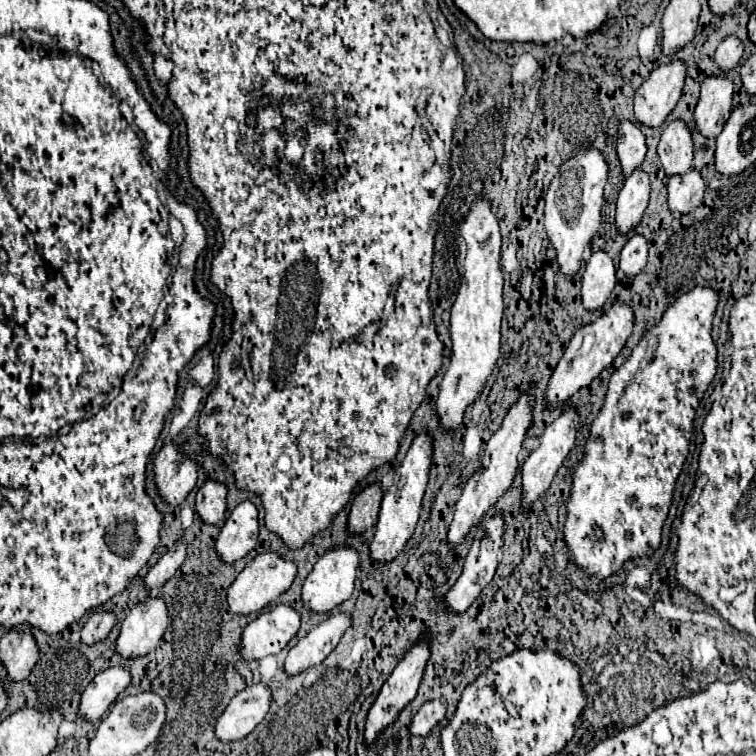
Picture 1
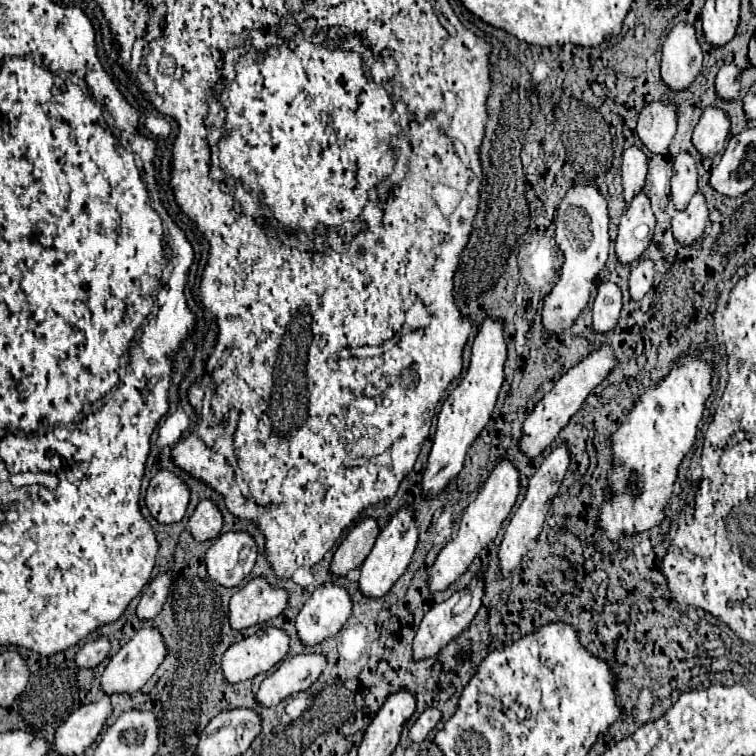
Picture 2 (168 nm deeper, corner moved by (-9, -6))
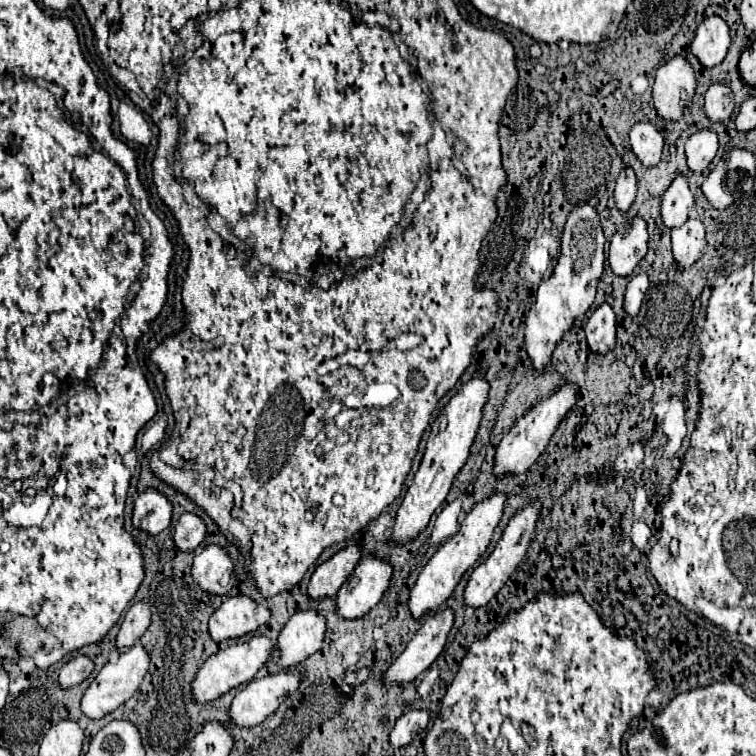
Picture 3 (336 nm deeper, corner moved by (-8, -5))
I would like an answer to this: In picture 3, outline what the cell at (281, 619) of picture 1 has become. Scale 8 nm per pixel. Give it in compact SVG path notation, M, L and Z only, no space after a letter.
M255 635L245 643L237 643L237 645L231 645L231 647L225 647L225 649L217 651L195 673L195 679L191 683L193 701L211 703L217 697L221 697L223 693L227 693L229 689L239 687L241 683L249 683L255 677L255 673L259 671L259 667L267 661L269 651L271 651L271 641L263 635L259 635L259 637Z

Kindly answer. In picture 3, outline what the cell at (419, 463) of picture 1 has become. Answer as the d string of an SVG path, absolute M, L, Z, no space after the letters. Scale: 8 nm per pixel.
M369 557L355 567L335 597L335 613L343 619L361 619L383 597L389 587L393 567L377 557Z

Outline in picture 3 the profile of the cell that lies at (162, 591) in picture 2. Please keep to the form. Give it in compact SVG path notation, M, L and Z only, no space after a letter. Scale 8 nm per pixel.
M147 603L131 605L121 623L121 629L117 633L115 649L121 653L121 651L127 651L129 647L133 647L139 641L139 637L145 633L145 629L149 627L149 619L151 619L151 611L149 611Z

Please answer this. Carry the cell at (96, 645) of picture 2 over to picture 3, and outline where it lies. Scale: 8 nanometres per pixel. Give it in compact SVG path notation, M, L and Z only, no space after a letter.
M77 655L71 661L67 661L61 669L59 669L59 677L57 677L57 685L59 687L73 687L79 685L83 679L89 677L89 673L93 671L93 663L89 657L85 655Z

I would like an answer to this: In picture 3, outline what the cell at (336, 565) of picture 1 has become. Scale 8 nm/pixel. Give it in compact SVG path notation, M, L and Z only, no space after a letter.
M297 611L277 637L279 665L283 669L301 665L323 645L325 619L317 611Z

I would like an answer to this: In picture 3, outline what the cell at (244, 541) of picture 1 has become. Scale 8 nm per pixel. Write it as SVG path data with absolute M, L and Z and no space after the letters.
M207 545L195 555L191 577L205 593L225 595L235 583L231 557L219 545Z

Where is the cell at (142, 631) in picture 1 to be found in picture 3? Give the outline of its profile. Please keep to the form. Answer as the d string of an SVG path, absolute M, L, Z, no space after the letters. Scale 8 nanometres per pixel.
M141 643L133 645L129 651L121 653L117 657L117 661L109 661L91 681L91 685L87 687L83 699L81 699L81 713L89 719L101 719L107 713L115 711L121 703L125 703L141 685L141 679L145 677L145 671L149 667L149 655L147 651L141 647Z

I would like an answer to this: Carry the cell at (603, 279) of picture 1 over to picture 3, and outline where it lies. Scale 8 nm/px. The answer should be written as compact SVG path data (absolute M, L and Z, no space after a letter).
M607 303L591 313L585 325L585 335L593 353L605 355L615 349L615 313Z

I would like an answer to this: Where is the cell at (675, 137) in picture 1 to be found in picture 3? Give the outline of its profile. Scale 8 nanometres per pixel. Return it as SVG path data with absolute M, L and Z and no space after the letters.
M677 175L661 201L663 225L669 229L681 227L687 221L691 207L693 207L693 193L687 185L687 179L683 175Z

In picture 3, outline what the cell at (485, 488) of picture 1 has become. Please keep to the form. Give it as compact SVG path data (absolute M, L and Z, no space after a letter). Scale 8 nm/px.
M495 493L493 497L477 503L467 517L461 523L461 529L457 531L455 537L451 537L445 545L441 545L437 549L437 553L429 559L429 563L423 567L423 571L417 577L415 587L411 589L409 595L409 613L413 619L421 619L425 613L435 611L439 605L443 605L455 591L459 579L463 577L463 573L473 567L477 563L477 559L487 551L489 541L493 537L493 529L497 527L497 523L501 521L503 515L503 507L505 507L505 495L503 493Z

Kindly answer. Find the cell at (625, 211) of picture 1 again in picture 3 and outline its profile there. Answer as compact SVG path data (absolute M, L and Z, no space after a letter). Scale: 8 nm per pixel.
M641 217L631 219L629 225L619 227L609 243L609 267L619 277L629 277L635 273L639 261L647 253L647 223Z

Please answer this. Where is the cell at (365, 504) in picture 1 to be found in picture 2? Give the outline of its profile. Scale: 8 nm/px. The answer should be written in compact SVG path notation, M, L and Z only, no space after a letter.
M370 516L362 518L344 538L344 542L334 552L334 560L330 564L332 574L344 576L350 570L354 570L358 564L364 562L364 558L370 554L376 538L380 534L378 522Z

